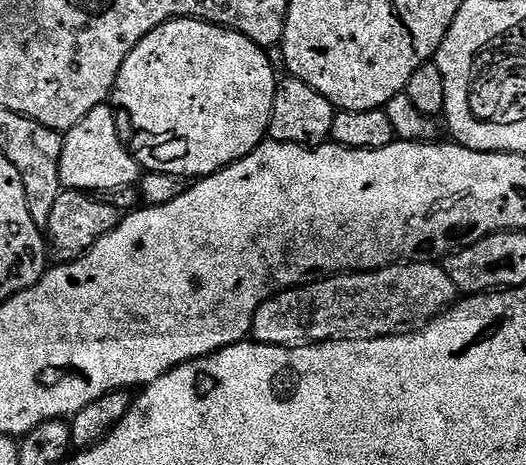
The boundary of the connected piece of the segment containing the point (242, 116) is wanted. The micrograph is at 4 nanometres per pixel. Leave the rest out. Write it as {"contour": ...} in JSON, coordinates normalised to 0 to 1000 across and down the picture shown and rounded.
{"contour":[[[352,39],[346,43],[325,43],[308,56],[300,56],[232,133],[232,151],[224,151],[224,168],[213,187],[209,209],[211,222],[219,226],[230,243],[243,247],[243,258],[251,265],[251,275],[259,286],[247,292],[247,325],[266,353],[274,370],[298,370],[300,374],[323,374],[337,383],[365,378],[363,383],[386,383],[405,378],[409,370],[420,370],[439,353],[449,353],[460,340],[468,340],[494,310],[504,308],[510,292],[510,273],[517,252],[517,230],[521,228],[521,202],[529,178],[529,161],[517,148],[517,138],[510,131],[511,114],[494,103],[475,82],[468,82],[456,69],[445,69],[437,60],[420,60],[414,52],[395,52],[390,43],[367,43]]]}

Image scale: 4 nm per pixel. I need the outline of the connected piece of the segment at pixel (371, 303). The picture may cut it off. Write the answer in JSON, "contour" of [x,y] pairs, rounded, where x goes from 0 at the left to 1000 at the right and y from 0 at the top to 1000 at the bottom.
{"contour":[[[770,563],[709,585],[624,589],[572,617],[546,619],[498,649],[479,686],[475,723],[490,740],[542,744],[663,727],[709,731],[759,716],[770,701],[812,692],[852,669],[869,645],[856,589],[829,563]]]}

